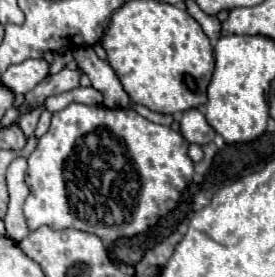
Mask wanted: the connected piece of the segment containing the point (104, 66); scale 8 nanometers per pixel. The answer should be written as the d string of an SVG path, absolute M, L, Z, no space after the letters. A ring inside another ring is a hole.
M93 47L73 49L73 57L75 57L77 65L89 75L91 85L103 93L105 107L113 107L113 109L129 107L131 97L123 89L117 73L113 71L113 67L105 59L99 59L95 55Z

